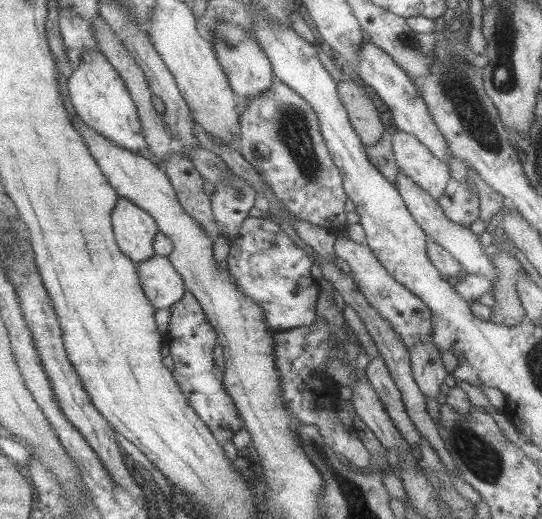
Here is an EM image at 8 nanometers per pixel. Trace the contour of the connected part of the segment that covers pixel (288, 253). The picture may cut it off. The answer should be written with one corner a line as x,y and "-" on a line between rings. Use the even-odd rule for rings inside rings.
264,216
247,218
237,243
233,245
232,256
228,258
230,271
239,286
263,306
269,326
278,332
310,326
318,320
322,285
313,277
315,262
313,256
297,245
279,223

